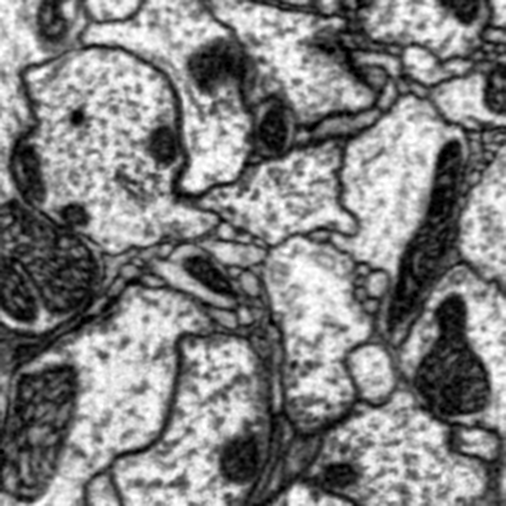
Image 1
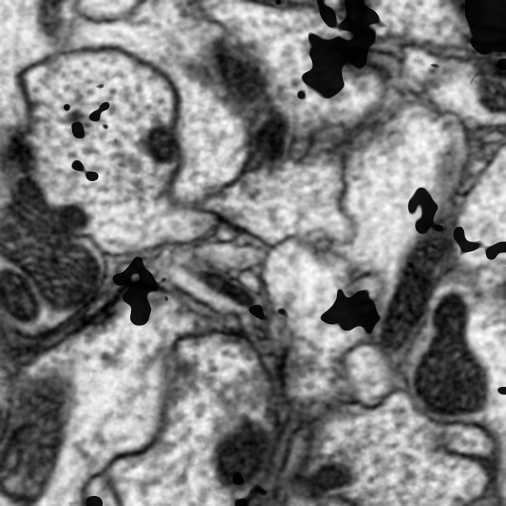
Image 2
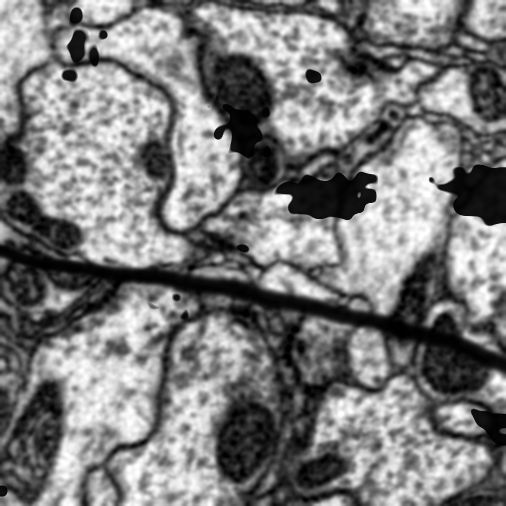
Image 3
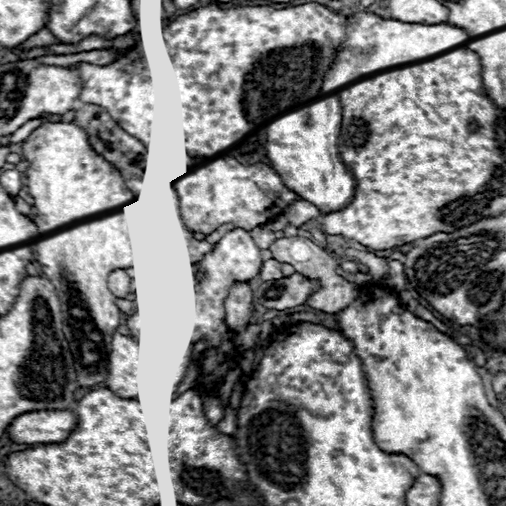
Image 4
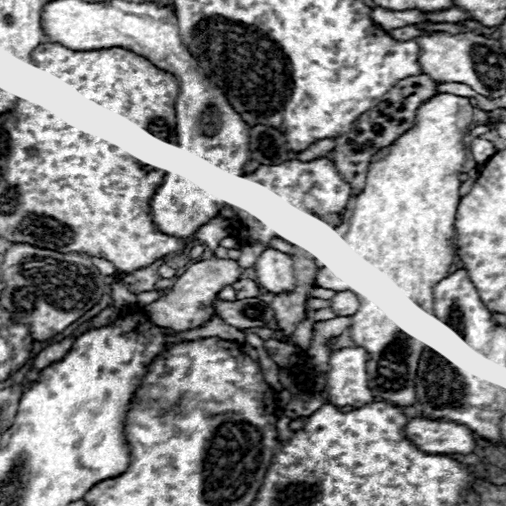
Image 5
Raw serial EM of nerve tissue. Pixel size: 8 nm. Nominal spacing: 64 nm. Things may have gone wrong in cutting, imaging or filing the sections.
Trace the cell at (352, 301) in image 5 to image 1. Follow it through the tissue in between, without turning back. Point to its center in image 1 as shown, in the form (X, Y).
(377, 284)

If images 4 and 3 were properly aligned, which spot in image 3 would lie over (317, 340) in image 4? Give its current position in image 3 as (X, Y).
(209, 327)

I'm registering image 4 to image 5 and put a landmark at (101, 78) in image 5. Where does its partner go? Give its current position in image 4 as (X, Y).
(414, 80)

